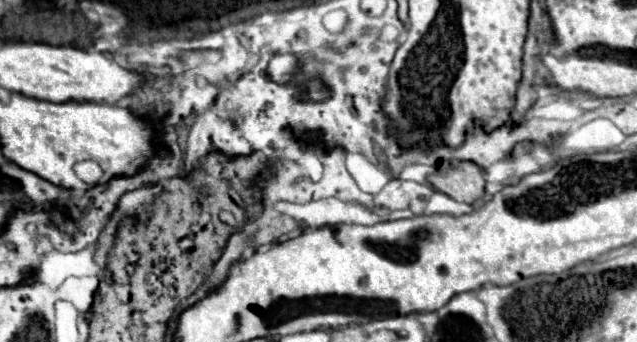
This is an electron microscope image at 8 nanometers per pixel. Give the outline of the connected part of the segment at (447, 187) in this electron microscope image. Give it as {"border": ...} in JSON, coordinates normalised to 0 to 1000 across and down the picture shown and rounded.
{"border":[[[724,474],[721,491],[708,491],[702,503],[689,497],[677,515],[677,538],[683,556],[730,596],[743,596],[761,573],[758,497],[743,474]]]}

